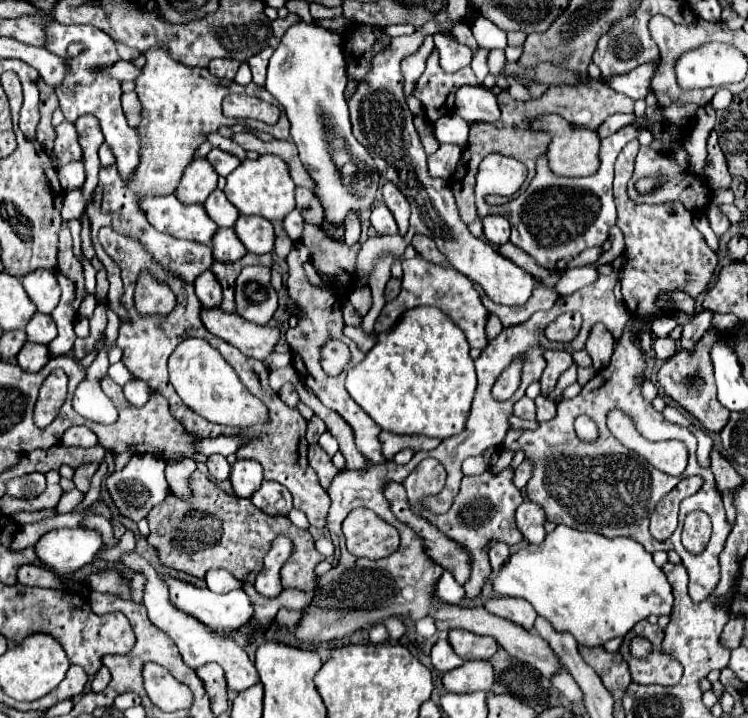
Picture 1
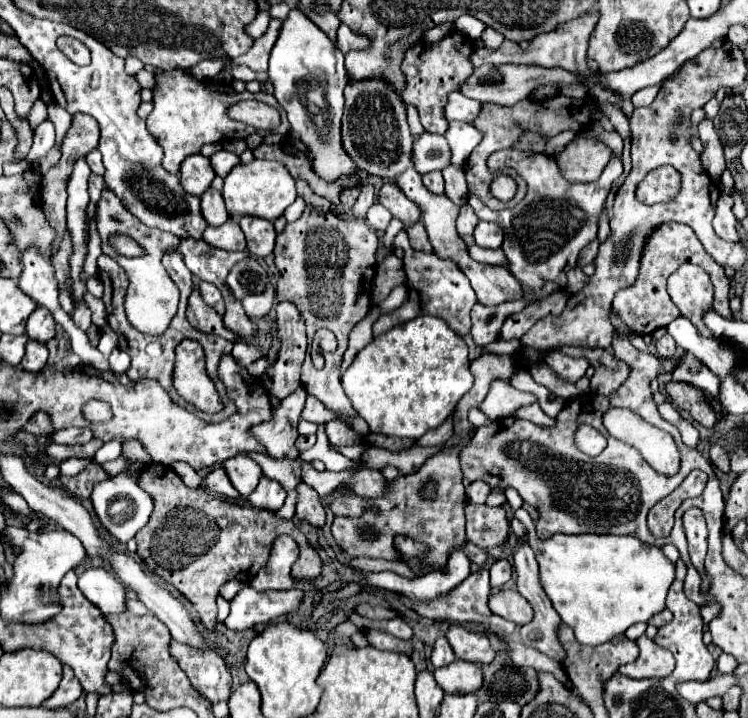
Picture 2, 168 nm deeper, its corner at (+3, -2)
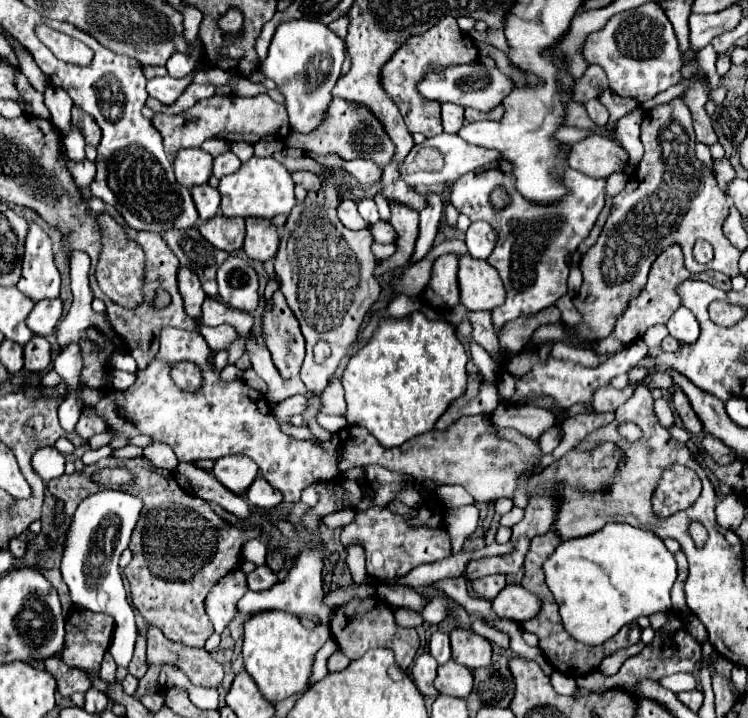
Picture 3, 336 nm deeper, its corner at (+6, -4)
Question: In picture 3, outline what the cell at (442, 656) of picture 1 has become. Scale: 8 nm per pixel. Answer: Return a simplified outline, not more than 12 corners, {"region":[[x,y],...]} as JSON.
{"region":[[435,632],[429,652],[439,662],[451,660],[449,634]]}

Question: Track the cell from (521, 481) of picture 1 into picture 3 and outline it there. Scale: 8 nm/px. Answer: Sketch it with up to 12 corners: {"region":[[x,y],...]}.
{"region":[[513,506],[501,516],[501,526],[511,528],[523,518],[523,510]]}

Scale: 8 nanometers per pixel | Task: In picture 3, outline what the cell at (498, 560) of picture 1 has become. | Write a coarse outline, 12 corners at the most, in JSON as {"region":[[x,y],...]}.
{"region":[[501,574],[471,582],[479,598],[493,600],[507,580]]}

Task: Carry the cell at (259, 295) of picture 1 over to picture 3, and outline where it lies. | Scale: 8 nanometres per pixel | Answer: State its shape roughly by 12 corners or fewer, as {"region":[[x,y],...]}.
{"region":[[229,256],[217,270],[219,298],[253,312],[259,282],[247,260]]}

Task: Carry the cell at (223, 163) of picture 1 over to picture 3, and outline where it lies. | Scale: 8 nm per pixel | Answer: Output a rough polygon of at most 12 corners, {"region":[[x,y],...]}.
{"region":[[229,150],[215,158],[213,174],[217,178],[233,174],[241,166]]}

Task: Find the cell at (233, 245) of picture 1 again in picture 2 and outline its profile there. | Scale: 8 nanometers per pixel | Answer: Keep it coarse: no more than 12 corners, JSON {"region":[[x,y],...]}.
{"region":[[236,218],[218,228],[208,226],[202,238],[210,246],[238,252],[246,240]]}

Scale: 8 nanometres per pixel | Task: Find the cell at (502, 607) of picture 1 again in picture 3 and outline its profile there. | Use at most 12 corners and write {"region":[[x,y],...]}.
{"region":[[507,584],[493,600],[499,618],[535,618],[539,596]]}

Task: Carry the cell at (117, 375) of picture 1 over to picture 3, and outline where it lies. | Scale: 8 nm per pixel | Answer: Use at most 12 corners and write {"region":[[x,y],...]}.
{"region":[[35,222],[17,288],[33,302],[57,298],[61,276],[51,238]]}

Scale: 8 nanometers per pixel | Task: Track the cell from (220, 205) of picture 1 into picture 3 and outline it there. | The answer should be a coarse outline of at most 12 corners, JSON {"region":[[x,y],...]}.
{"region":[[209,184],[191,188],[201,222],[219,212],[219,192]]}

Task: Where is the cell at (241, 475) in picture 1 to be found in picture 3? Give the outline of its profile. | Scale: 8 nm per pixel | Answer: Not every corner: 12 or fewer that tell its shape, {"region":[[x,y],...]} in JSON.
{"region":[[247,456],[215,460],[213,476],[237,496],[257,478]]}

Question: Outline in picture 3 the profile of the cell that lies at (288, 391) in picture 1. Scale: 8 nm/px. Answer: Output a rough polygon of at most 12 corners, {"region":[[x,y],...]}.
{"region":[[281,292],[263,340],[283,378],[299,376],[305,340]]}

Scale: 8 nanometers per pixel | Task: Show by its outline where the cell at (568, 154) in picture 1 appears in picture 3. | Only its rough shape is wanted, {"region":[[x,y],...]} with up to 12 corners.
{"region":[[605,136],[571,146],[567,164],[591,178],[623,172],[629,154]]}

